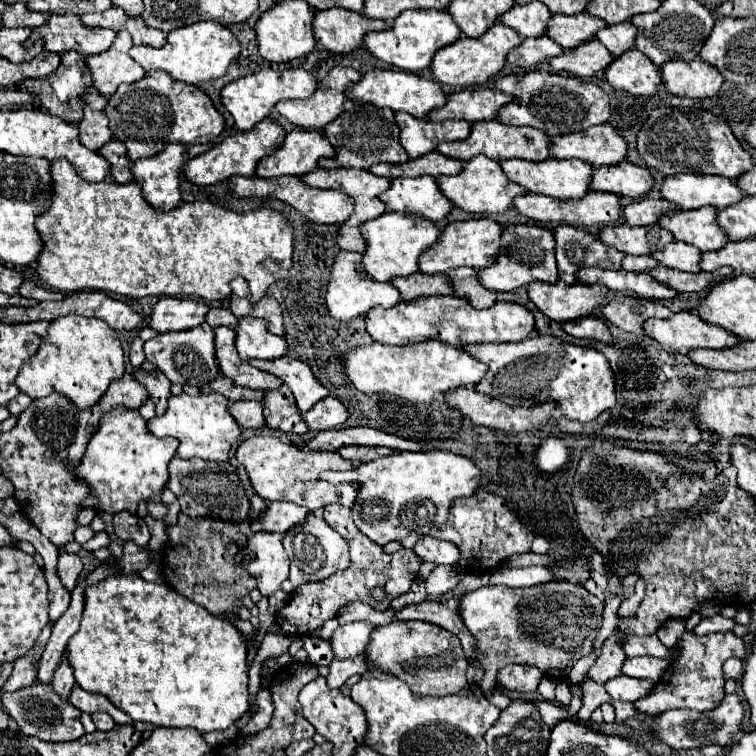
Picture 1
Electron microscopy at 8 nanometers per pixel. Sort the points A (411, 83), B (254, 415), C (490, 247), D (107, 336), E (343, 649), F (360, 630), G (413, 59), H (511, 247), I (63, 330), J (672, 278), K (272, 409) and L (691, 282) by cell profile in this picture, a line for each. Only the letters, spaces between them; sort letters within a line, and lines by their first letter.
A
B
C
D I
E F
G
H
J L
K

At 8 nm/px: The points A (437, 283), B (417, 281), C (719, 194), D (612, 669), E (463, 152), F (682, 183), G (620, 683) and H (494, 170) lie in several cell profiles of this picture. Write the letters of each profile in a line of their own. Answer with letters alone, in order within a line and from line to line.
A B
C F
D
E
G
H

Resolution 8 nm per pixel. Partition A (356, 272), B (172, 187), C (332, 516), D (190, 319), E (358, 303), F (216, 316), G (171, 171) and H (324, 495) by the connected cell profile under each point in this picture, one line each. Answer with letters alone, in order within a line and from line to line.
A E
B G
C
D
F
H

